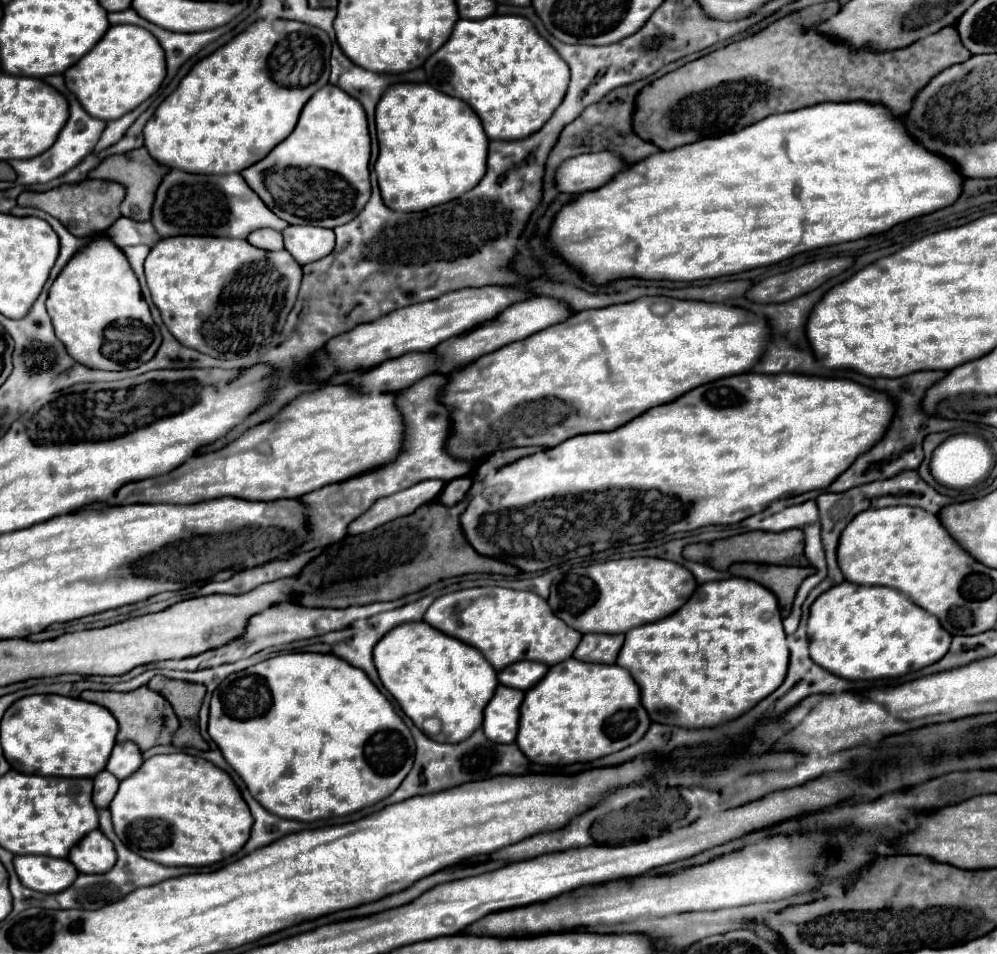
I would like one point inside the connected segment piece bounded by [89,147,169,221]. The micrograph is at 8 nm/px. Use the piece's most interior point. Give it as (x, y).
(140, 173)

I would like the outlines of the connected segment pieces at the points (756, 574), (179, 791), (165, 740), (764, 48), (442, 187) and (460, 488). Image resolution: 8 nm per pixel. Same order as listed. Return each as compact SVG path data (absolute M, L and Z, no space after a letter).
M733 563L729 573L735 577L745 577L757 581L771 589L777 599L781 611L787 615L791 611L795 593L801 581L815 573L813 567L779 567L779 565L759 565L759 563Z
M169 753L155 755L147 759L139 771L123 779L109 811L113 815L113 825L117 837L135 853L145 859L163 863L163 865L187 865L187 867L205 867L217 861L223 861L235 855L243 843L247 843L251 833L251 813L243 797L239 795L237 785L223 769L215 767L211 761L193 757L187 753Z
M139 687L139 689L127 691L127 693L83 691L81 699L107 707L115 715L115 719L119 723L117 741L119 743L123 743L123 741L135 741L141 747L141 751L151 749L155 745L169 745L171 743L171 735L179 727L179 721L175 717L175 711L173 711L171 703L167 703L167 699L163 699L163 695L159 695L157 691L151 691L147 687Z
M835 1L809 5L801 11L789 13L787 17L771 23L769 27L747 39L729 43L723 49L703 55L701 59L695 59L679 67L677 71L655 79L647 87L643 87L636 97L632 116L633 131L643 140L657 145L659 149L675 149L705 137L721 137L723 133L741 131L743 127L775 113L797 111L801 107L811 107L827 101L865 101L885 105L893 117L899 117L903 115L903 111L907 111L907 107L911 107L915 91L921 91L939 71L963 63L971 57L971 53L961 45L955 27L945 27L943 31L929 35L927 39L921 39L905 49L895 49L887 53L851 51L847 45L841 45L815 31L821 21L827 21L837 11L839 3Z
M397 83L389 85L381 101L377 103L377 139L379 157L375 161L375 173L381 189L381 197L387 207L397 211L423 211L433 205L447 203L467 193L485 175L487 145L489 139L479 123L479 117L461 99L449 97L429 83Z
M459 477L459 479L453 479L445 485L445 489L441 491L439 495L439 501L441 503L447 503L447 505L453 505L457 501L461 501L467 493L467 489L471 487L471 479L469 477Z

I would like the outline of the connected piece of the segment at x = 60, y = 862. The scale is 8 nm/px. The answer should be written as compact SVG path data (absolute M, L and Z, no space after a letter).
M43 855L15 857L15 871L25 887L41 893L65 891L79 875L69 859L47 859Z

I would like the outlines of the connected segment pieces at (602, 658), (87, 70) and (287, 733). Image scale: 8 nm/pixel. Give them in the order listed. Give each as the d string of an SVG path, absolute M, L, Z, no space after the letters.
M583 635L573 657L585 663L615 663L625 635Z
M111 25L103 39L65 73L67 89L97 119L113 121L151 97L165 79L165 55L159 41L143 27Z
M323 653L277 655L273 659L267 659L267 661L261 661L261 663L253 665L245 671L229 675L215 689L215 693L211 697L209 735L219 745L225 761L239 773L239 777L245 781L251 795L255 799L259 799L259 803L263 803L263 807L267 807L267 811L271 811L275 815L283 815L285 819L299 819L299 821L305 821L305 823L311 823L311 821L317 821L317 819L327 819L327 817L349 815L349 813L355 813L363 807L375 805L377 801L385 799L387 795L391 795L391 791L395 791L395 787L399 787L399 783L411 771L413 751L415 751L411 731L407 729L403 719L393 711L393 705L389 703L389 699L369 681L369 677L361 669L351 667L347 661L335 657L333 653L327 653L327 655L323 655Z

